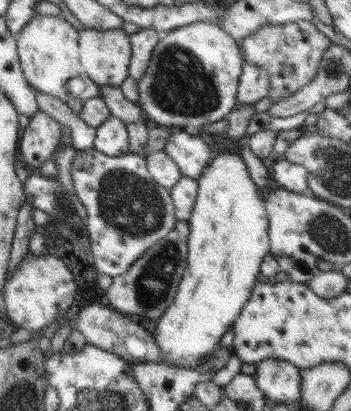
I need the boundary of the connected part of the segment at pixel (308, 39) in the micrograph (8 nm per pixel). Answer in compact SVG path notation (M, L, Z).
M292 21L286 24L263 24L256 32L239 41L245 62L264 70L270 81L266 97L274 102L292 96L304 85L312 82L323 54L333 43L312 22Z

